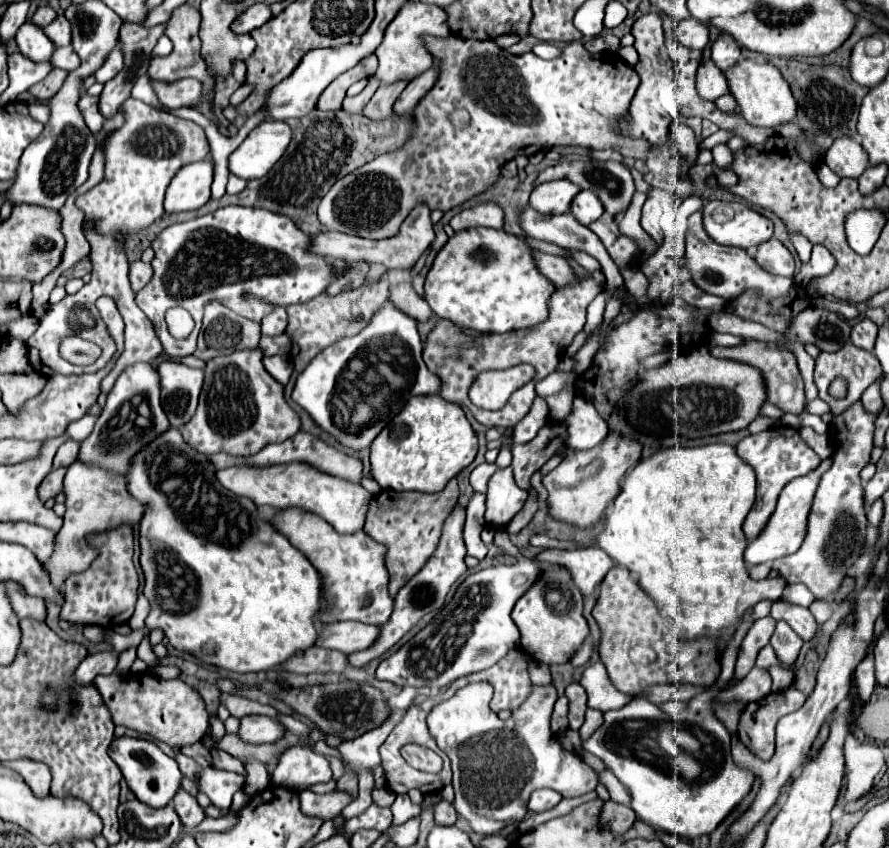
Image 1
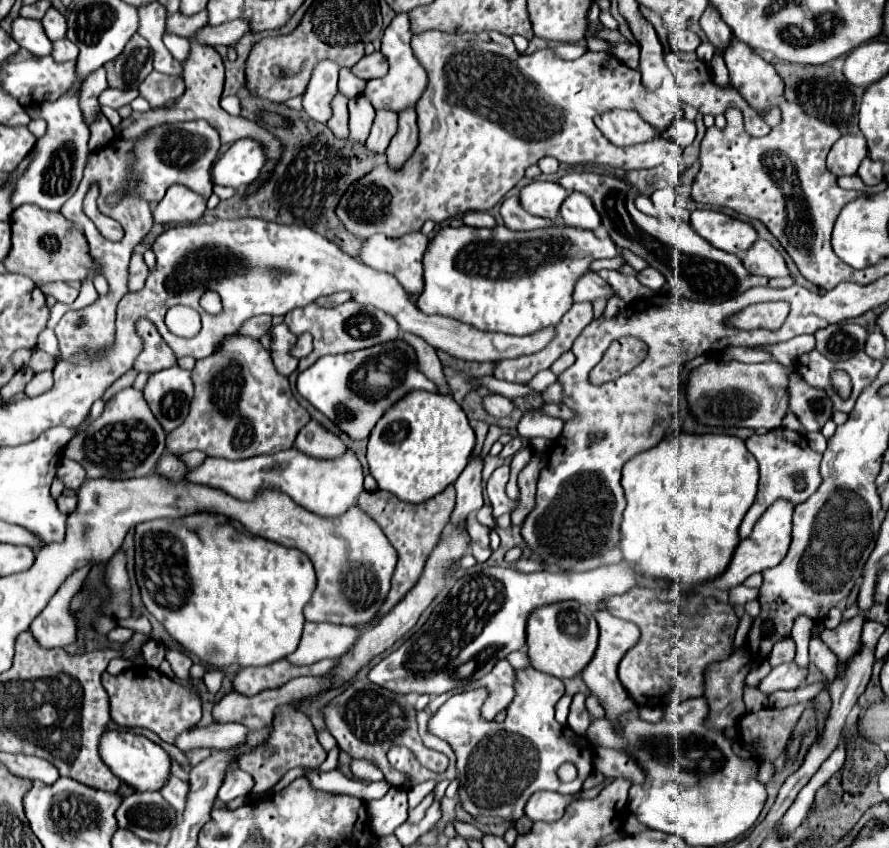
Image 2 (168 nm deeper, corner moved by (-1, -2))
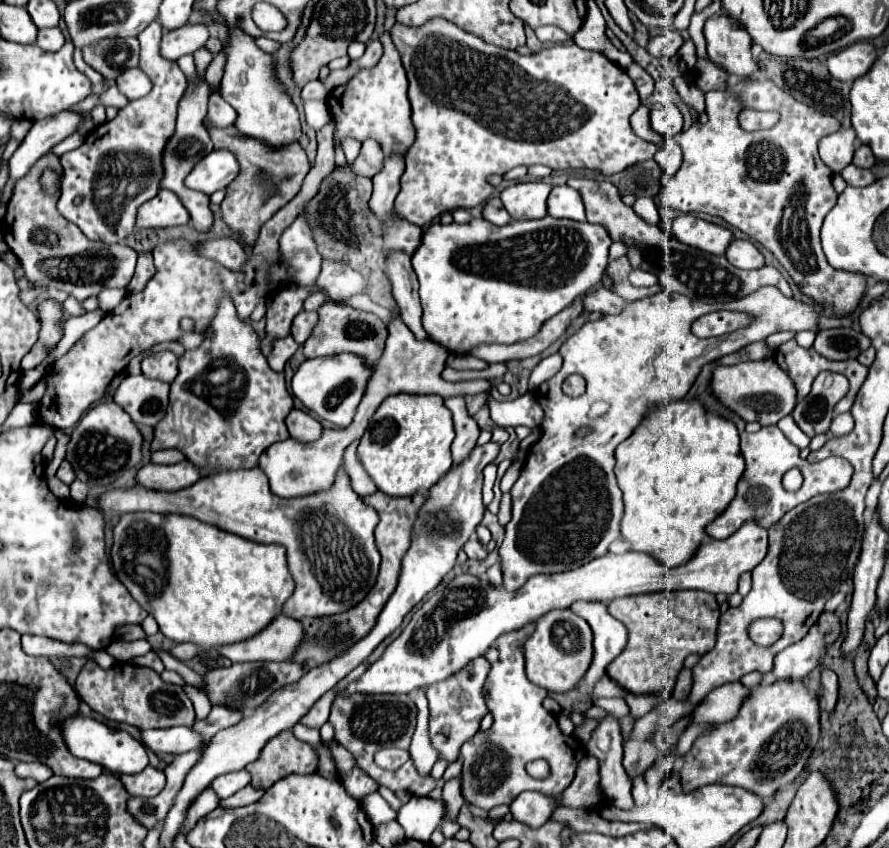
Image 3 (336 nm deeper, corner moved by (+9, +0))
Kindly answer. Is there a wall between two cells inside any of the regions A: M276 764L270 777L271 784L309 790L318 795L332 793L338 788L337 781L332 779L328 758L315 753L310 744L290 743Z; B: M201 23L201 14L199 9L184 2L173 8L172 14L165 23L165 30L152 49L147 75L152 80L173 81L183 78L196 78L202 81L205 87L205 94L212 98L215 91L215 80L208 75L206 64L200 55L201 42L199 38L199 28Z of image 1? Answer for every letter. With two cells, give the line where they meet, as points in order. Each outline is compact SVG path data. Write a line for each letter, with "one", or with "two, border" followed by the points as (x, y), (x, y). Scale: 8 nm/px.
A: two, border (332, 779), (311, 783), (307, 789)
B: two, border (163, 34), (170, 39), (172, 49), (167, 55), (152, 59)

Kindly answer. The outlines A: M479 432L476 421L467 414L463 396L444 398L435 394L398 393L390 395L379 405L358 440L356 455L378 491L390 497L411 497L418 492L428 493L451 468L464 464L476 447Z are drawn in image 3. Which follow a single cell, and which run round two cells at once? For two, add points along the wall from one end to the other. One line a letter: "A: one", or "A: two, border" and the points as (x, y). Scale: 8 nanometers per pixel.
A: two, border (444, 398), (443, 403), (451, 414), (455, 433), (449, 448), (452, 467)

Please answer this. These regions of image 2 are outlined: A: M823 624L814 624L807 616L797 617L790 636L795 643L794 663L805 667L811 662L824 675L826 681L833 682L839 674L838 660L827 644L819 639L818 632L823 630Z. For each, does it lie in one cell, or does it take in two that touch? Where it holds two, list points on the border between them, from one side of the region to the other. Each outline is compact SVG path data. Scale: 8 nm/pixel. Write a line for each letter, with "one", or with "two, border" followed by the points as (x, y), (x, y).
A: two, border (814, 624), (811, 628), (807, 650), (810, 661)

